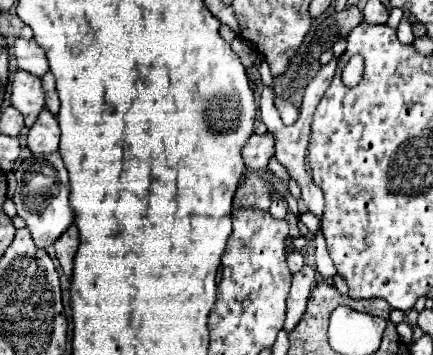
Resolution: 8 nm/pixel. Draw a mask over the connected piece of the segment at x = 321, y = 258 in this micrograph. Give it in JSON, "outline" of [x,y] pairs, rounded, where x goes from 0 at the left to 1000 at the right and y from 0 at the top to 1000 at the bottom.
{"outline":[[[744,648],[730,654],[725,665],[725,693],[730,693],[730,761],[748,777],[748,783],[767,783],[776,772],[776,755],[767,744],[767,727],[758,721],[758,699],[753,699],[753,676],[744,665]]]}

